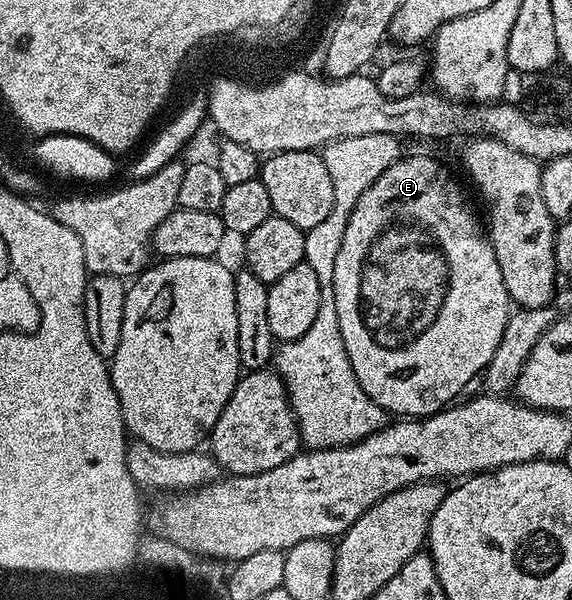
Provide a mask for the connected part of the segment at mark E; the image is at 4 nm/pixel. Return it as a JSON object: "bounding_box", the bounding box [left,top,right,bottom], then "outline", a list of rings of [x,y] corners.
{"bounding_box":[331,155,511,418],"outline":[[[402,155],[401,159],[396,160],[390,168],[383,170],[383,174],[379,174],[379,178],[375,178],[375,182],[365,193],[357,200],[355,210],[351,214],[351,218],[347,222],[347,230],[343,230],[343,242],[339,246],[339,255],[335,257],[335,274],[333,275],[333,287],[331,289],[331,307],[339,318],[339,334],[343,334],[343,346],[347,350],[347,358],[351,362],[351,370],[355,374],[355,378],[359,382],[359,386],[363,386],[363,394],[367,394],[367,398],[371,398],[371,402],[378,404],[385,413],[393,418],[420,418],[422,416],[433,416],[440,412],[442,408],[448,408],[458,399],[457,396],[473,379],[480,377],[484,373],[485,368],[491,362],[491,358],[495,354],[495,350],[499,346],[499,342],[503,338],[503,330],[507,326],[511,315],[511,301],[507,294],[507,286],[503,286],[503,274],[499,274],[499,262],[495,258],[495,250],[493,243],[489,240],[486,229],[479,221],[473,217],[471,209],[465,205],[465,196],[461,193],[461,188],[455,181],[449,177],[449,172],[437,160],[432,160],[429,156],[409,156]]]}

